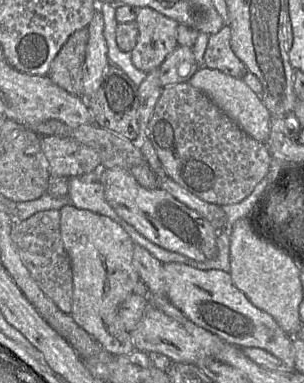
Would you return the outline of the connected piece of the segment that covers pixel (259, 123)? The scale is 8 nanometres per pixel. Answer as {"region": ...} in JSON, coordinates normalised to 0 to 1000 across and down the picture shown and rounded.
{"region":[[[664,172],[618,214],[671,240],[813,352],[875,379],[888,352],[885,319],[891,298],[868,277],[855,248],[829,238],[799,206],[763,201],[714,180]]]}

